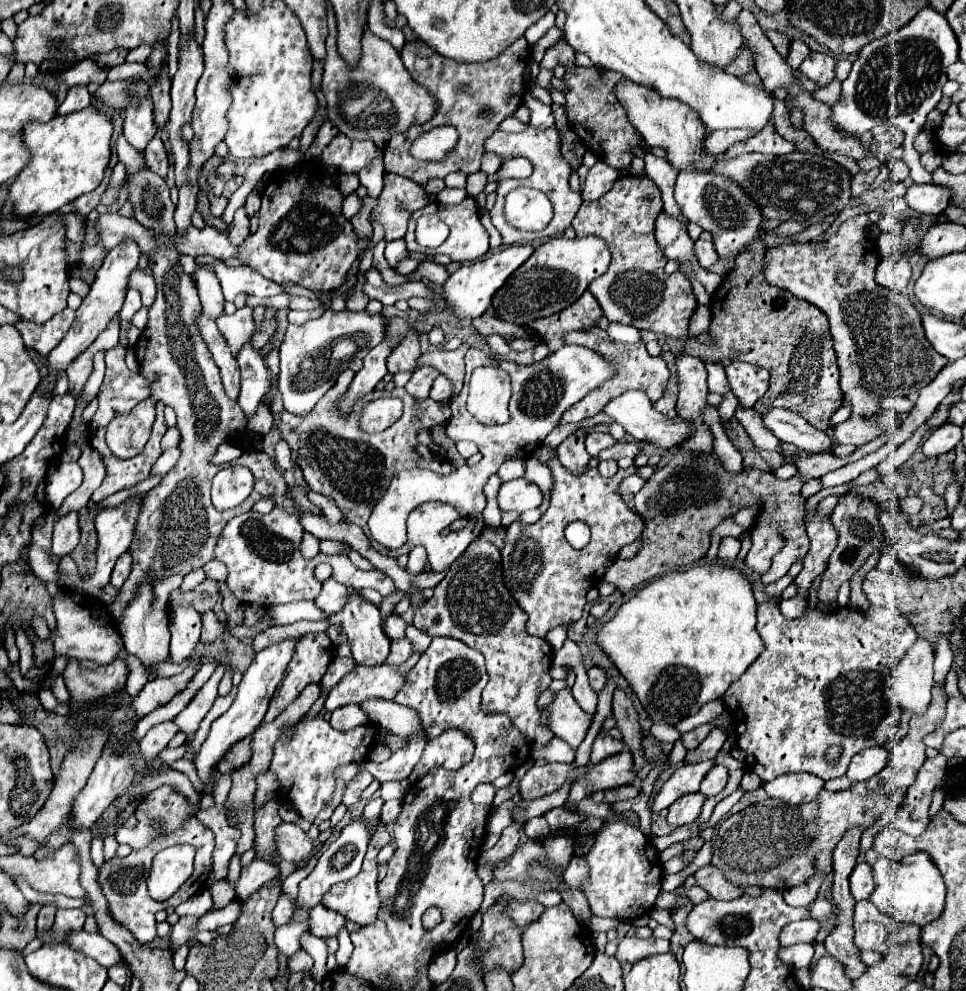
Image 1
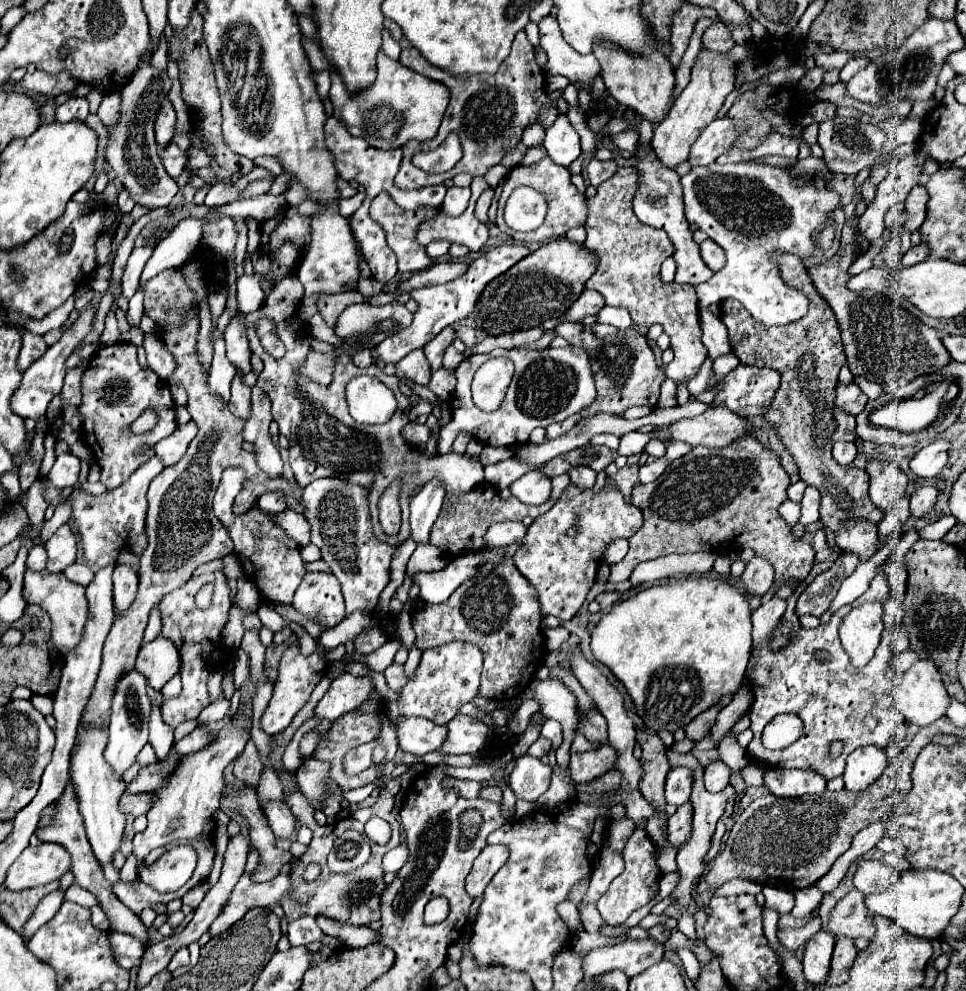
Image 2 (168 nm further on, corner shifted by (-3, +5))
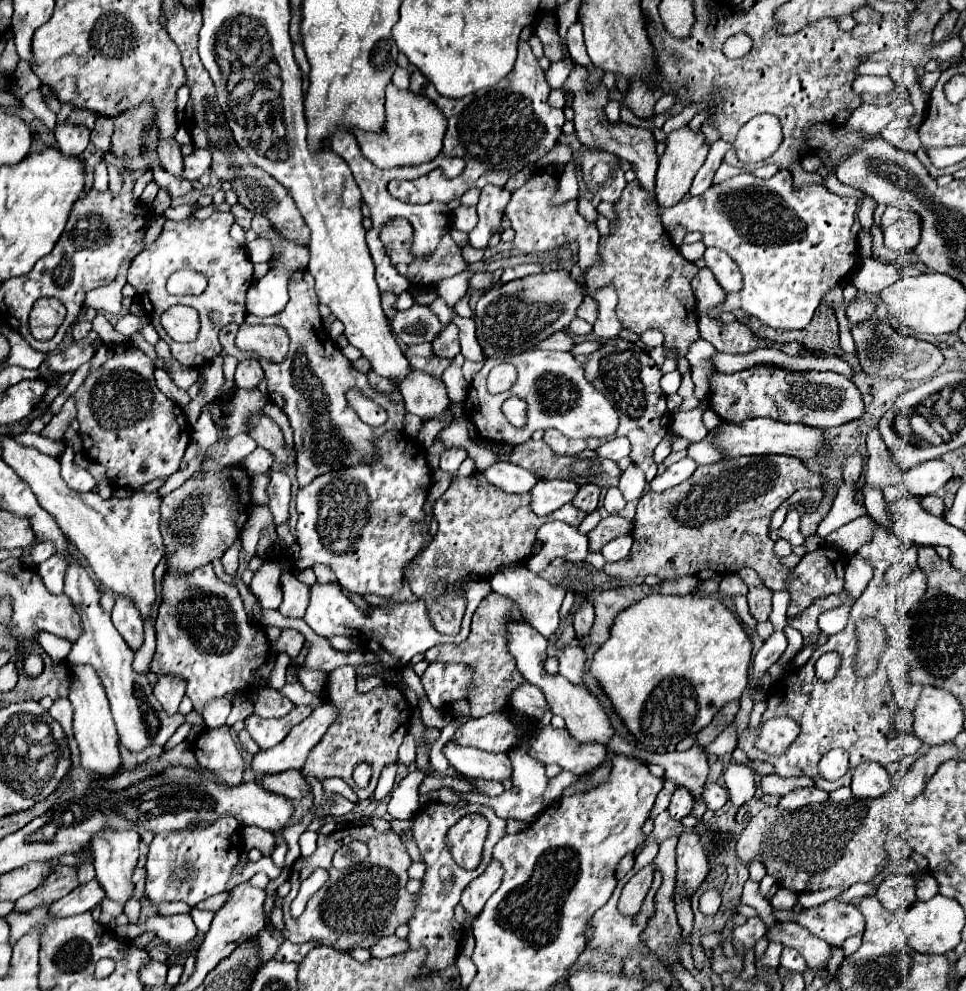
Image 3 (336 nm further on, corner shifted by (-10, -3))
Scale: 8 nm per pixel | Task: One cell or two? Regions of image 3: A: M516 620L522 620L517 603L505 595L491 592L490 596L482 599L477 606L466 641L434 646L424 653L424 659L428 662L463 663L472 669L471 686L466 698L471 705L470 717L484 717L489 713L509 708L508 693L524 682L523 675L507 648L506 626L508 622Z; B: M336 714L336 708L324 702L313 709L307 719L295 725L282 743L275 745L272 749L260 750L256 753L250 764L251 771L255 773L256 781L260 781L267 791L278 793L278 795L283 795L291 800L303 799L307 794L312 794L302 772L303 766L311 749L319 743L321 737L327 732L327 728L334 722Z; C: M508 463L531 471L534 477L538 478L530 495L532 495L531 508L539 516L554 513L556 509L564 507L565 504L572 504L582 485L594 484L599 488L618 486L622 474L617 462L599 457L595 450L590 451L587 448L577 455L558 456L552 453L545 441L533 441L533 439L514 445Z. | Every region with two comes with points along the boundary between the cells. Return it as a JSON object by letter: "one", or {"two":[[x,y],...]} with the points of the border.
{"A":"one","B":{"two":[[301,770],[290,768],[283,772],[275,772],[272,775],[266,775],[260,781]]},"C":{"two":[[538,479],[564,478],[573,480],[579,486]]}}

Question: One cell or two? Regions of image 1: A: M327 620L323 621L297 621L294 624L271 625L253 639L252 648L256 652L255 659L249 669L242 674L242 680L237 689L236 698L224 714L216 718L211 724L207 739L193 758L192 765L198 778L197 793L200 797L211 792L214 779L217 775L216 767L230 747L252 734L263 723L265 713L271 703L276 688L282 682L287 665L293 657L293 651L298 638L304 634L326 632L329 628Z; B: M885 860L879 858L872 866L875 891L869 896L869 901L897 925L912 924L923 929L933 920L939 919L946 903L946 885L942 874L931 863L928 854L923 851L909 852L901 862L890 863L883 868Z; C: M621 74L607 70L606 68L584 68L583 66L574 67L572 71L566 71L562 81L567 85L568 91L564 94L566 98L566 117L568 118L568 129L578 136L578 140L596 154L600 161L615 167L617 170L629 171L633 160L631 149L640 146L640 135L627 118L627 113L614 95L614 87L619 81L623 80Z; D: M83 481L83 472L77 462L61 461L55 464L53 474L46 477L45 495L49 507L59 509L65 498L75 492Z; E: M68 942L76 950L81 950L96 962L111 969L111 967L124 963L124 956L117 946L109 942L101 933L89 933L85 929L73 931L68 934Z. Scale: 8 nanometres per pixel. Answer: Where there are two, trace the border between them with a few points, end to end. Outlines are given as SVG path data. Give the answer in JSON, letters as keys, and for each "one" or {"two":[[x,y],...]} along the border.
{"A":{"two":[[297,640],[285,639],[272,643],[256,652]]},"B":"one","C":"one","D":"one","E":"one"}

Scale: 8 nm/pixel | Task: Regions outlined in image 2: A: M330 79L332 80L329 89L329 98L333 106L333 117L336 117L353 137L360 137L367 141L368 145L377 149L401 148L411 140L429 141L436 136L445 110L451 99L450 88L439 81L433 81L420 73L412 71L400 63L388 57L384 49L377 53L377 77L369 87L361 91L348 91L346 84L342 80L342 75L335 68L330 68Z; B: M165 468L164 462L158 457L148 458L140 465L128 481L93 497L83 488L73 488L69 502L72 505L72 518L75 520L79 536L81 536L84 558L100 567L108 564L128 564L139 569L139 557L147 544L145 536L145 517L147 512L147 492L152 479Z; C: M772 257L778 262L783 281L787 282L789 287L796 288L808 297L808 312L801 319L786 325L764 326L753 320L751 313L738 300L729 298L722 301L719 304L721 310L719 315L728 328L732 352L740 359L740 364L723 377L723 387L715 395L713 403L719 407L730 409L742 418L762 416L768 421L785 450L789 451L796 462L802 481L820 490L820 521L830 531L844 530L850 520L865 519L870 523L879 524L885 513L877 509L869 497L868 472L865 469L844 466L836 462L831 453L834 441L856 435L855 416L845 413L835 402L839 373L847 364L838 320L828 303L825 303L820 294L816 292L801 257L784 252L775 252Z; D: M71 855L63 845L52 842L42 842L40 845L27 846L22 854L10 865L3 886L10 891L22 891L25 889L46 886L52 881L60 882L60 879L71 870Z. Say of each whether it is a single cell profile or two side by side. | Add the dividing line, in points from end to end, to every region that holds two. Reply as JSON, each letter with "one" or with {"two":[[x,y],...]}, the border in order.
{"A":"one","B":"one","C":{"two":[[740,364],[766,366],[779,373],[777,389],[769,402],[769,406],[762,415]]},"D":"one"}

